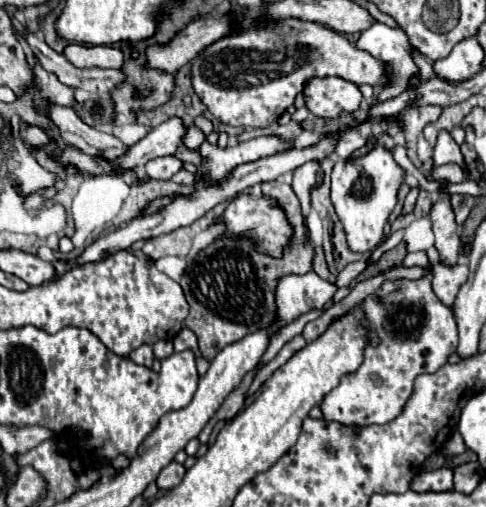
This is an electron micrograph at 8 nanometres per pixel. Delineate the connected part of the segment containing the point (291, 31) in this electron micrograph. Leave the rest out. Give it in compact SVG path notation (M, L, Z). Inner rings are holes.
M286 19L280 23L268 23L262 29L248 29L246 33L228 35L212 43L204 53L192 61L192 85L206 109L224 125L232 127L268 127L294 103L294 97L302 91L304 81L312 77L342 77L356 85L384 87L390 83L388 65L366 51L360 51L348 39L320 23Z

